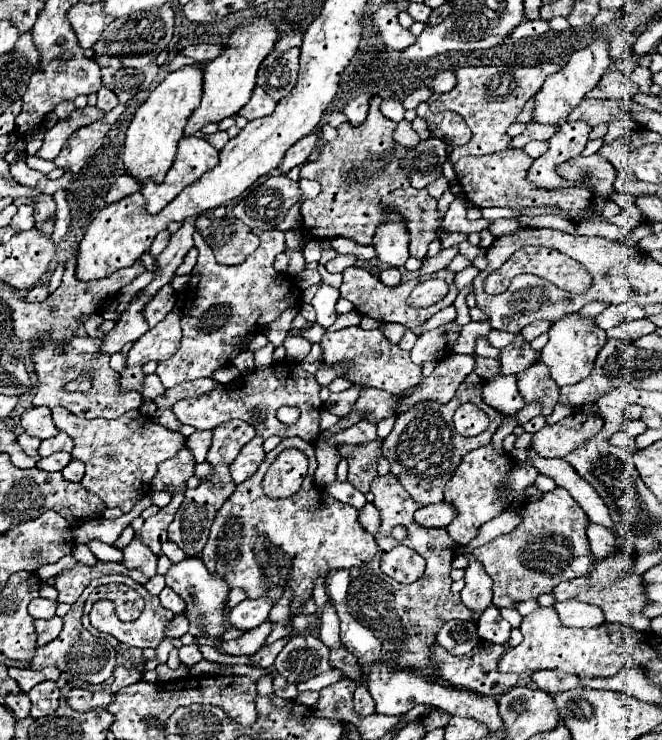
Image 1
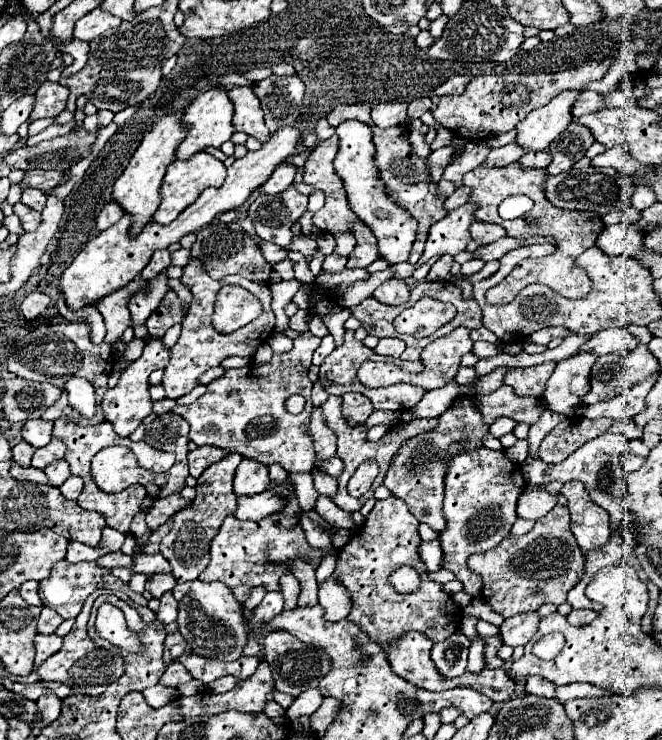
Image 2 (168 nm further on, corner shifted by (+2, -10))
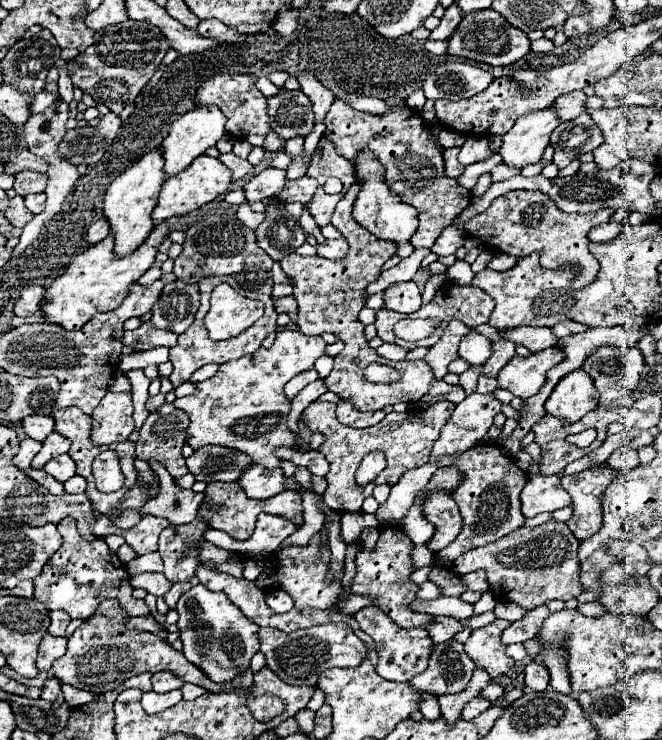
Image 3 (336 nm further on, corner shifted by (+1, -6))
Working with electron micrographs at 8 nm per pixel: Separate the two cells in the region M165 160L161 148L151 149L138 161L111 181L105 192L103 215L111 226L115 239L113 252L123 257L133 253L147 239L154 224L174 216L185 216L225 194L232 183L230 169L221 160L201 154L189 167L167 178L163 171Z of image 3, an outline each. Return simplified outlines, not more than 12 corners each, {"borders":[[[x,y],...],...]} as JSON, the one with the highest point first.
{"borders":[[[163,150],[115,177],[103,215],[113,252],[133,253],[153,230]],[[199,155],[163,182],[154,224],[213,204],[232,183],[218,158]]]}

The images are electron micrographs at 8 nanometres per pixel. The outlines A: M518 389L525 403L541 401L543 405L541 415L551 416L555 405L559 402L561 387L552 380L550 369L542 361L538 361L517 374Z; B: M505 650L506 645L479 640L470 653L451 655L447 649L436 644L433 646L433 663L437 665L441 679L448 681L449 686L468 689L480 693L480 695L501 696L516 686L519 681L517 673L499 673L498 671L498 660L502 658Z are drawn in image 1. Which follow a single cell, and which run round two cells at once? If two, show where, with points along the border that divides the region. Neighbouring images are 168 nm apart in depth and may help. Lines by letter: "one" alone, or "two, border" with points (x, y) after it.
A: one
B: one

